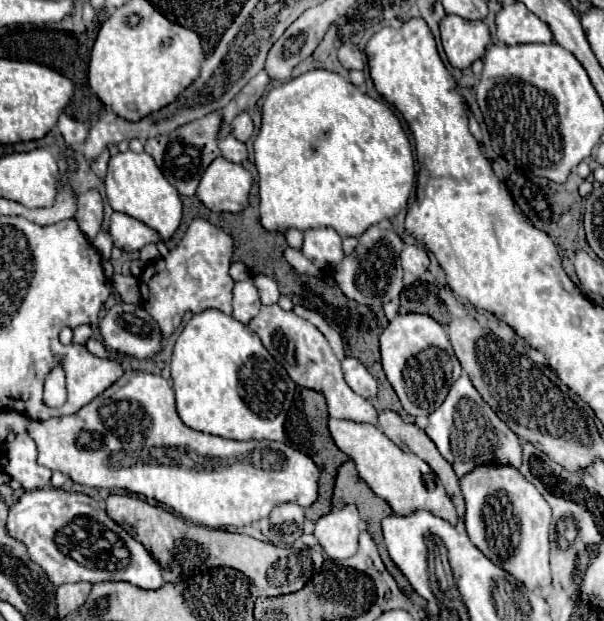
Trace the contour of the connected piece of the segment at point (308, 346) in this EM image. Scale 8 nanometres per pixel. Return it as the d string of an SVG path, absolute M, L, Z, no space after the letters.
M271 304L271 306L261 306L259 314L249 322L249 328L261 338L263 346L271 352L271 356L285 366L285 370L289 372L289 376L297 386L317 390L325 396L331 418L377 424L377 410L369 400L365 400L363 396L355 394L349 388L341 372L341 362L333 354L327 338L309 320L293 312L285 312L277 304Z

